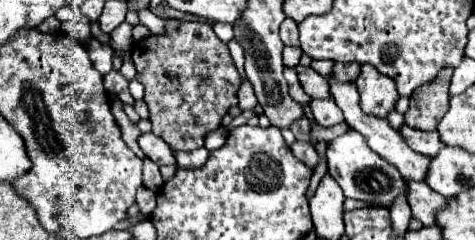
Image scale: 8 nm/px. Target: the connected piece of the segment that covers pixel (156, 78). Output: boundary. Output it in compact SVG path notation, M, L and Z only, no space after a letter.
M166 20L166 34L136 42L132 60L144 84L144 102L150 110L152 132L168 142L174 152L192 152L204 146L208 132L216 130L230 106L236 106L240 74L228 46L220 42L206 22Z

